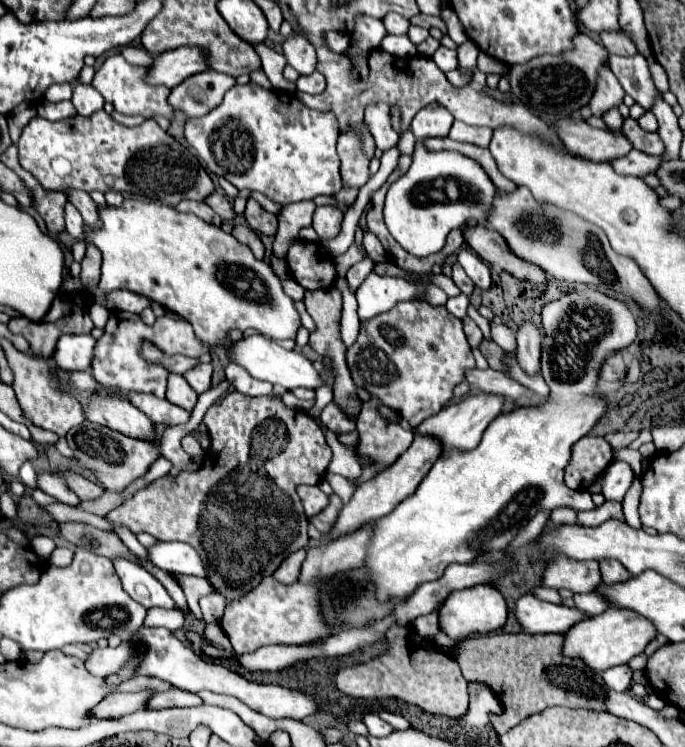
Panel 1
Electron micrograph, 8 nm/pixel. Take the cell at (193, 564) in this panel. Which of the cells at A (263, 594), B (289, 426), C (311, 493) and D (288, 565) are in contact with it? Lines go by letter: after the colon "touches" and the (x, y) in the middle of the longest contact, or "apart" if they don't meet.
A: apart
B: touches (193, 547)
C: apart
D: apart

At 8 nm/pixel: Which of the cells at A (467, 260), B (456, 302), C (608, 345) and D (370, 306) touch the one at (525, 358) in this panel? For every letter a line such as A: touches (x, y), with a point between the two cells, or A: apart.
A: apart
B: apart
C: touches (540, 354)
D: apart

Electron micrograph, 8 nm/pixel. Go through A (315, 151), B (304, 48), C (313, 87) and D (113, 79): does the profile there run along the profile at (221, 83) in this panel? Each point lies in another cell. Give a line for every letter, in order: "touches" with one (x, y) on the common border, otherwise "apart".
A: touches (214, 107)
B: apart
C: apart
D: touches (169, 102)

